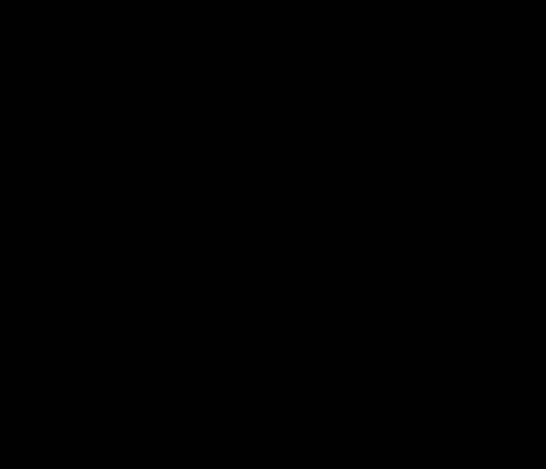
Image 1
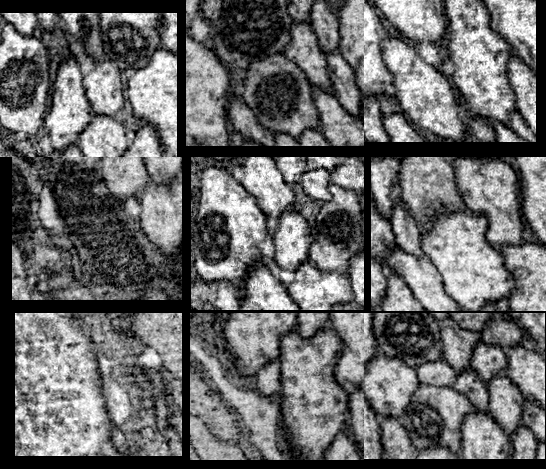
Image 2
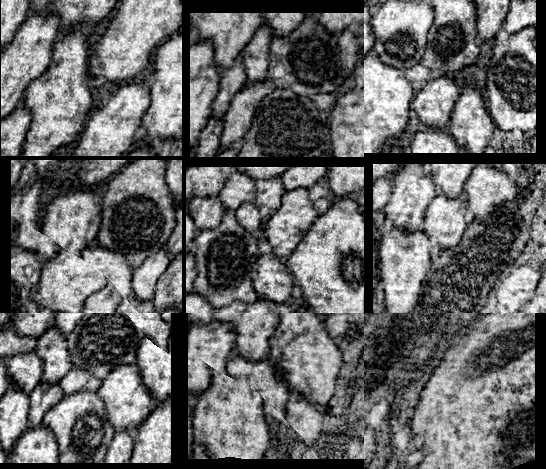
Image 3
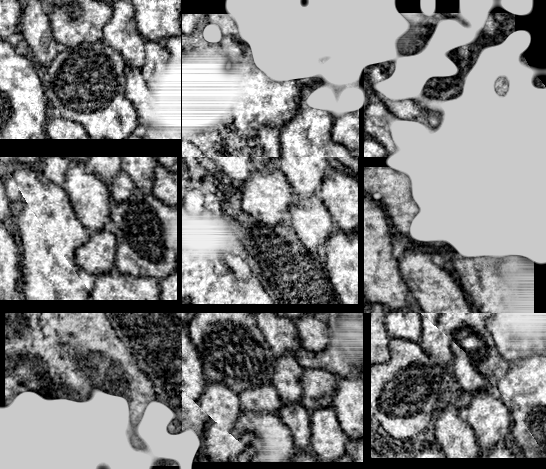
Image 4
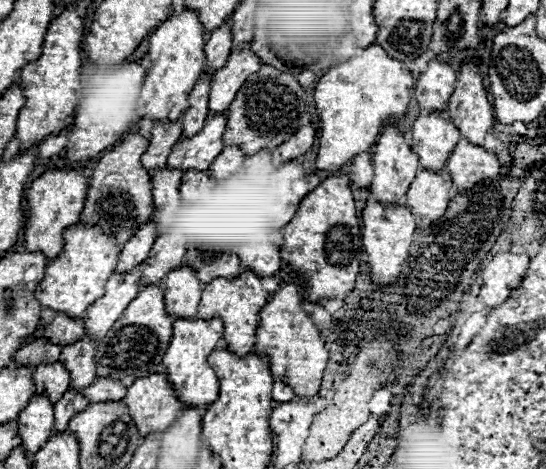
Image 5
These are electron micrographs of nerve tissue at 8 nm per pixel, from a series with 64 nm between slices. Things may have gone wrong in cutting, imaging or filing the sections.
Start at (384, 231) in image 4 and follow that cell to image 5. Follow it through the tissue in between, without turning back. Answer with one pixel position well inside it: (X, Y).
(176, 51)

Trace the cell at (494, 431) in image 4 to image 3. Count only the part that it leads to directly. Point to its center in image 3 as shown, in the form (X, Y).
(434, 105)

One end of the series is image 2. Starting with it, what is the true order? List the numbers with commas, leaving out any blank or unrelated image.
2, 5, 3, 4

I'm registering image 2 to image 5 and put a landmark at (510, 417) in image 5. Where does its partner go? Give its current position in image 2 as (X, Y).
(49, 403)

